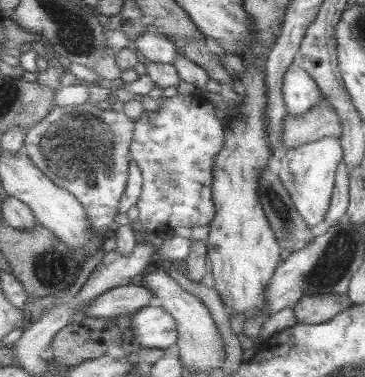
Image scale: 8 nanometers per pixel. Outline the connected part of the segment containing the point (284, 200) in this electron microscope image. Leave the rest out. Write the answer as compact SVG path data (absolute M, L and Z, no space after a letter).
M262 167L262 175L258 179L258 201L264 209L264 215L276 235L276 243L282 251L294 253L302 247L308 247L318 235L326 233L326 223L318 223L310 227L292 207L290 195L284 191L282 183L276 175L270 175L266 167Z

